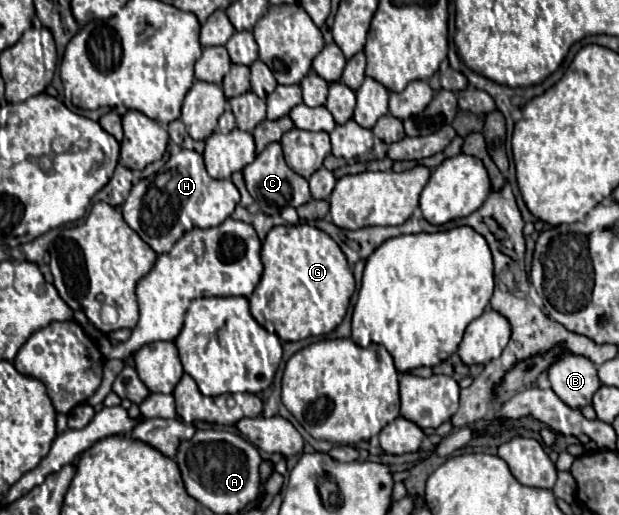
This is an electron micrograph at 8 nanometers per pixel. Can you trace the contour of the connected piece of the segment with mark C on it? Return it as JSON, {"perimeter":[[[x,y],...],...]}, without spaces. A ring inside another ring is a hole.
{"perimeter":[[[270,143],[262,153],[258,153],[258,157],[250,165],[244,167],[242,173],[250,195],[258,203],[260,211],[264,211],[266,215],[278,215],[284,207],[300,207],[310,199],[308,181],[304,177],[298,177],[298,173],[294,173],[286,165],[280,143]]]}

